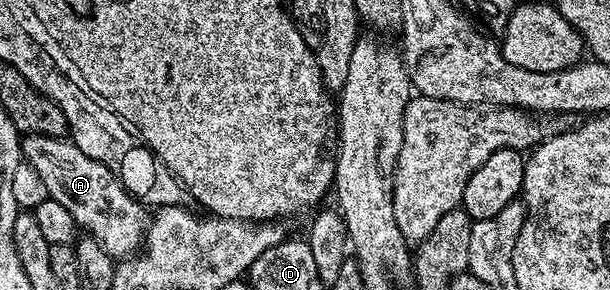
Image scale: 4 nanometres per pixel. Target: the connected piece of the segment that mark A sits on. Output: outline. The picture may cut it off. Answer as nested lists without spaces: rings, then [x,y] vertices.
[[[39,133],[22,137],[22,155],[25,164],[36,167],[40,179],[44,179],[50,200],[68,207],[79,228],[98,240],[108,255],[125,259],[139,252],[148,228],[148,213],[122,186],[115,170],[103,161],[84,155],[84,151],[69,139],[45,137]]]

